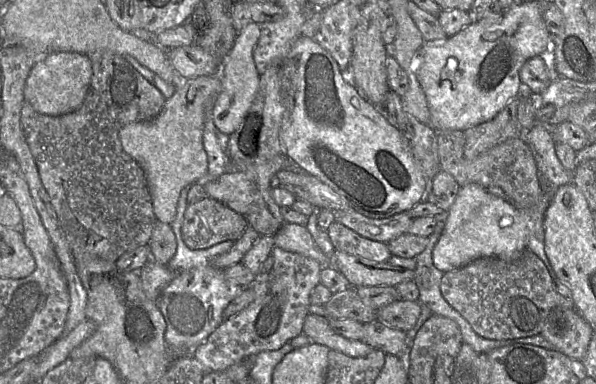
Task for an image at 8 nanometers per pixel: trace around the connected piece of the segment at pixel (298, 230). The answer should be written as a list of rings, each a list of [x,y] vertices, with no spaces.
[[[284,222],[278,231],[273,235],[276,247],[283,250],[301,254],[318,261],[322,267],[332,266],[332,255],[326,255],[317,245],[313,236],[305,225]]]

